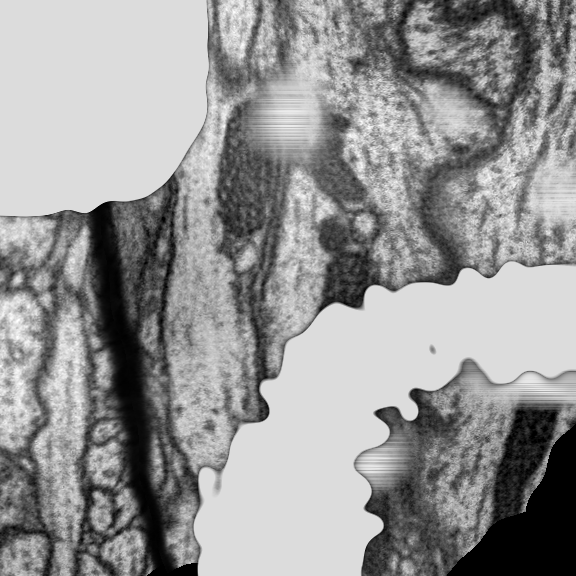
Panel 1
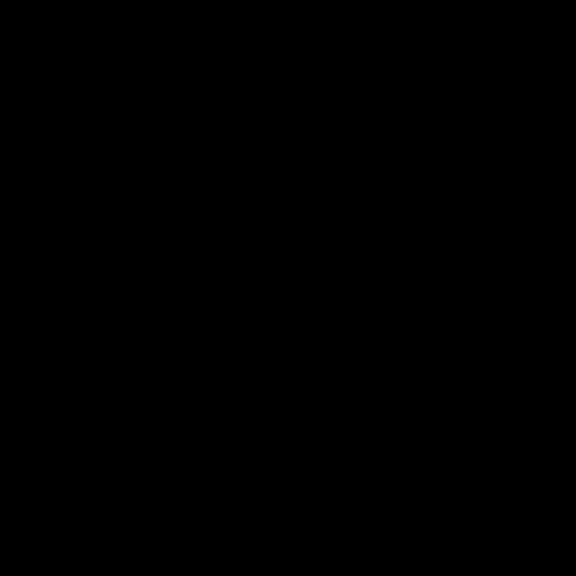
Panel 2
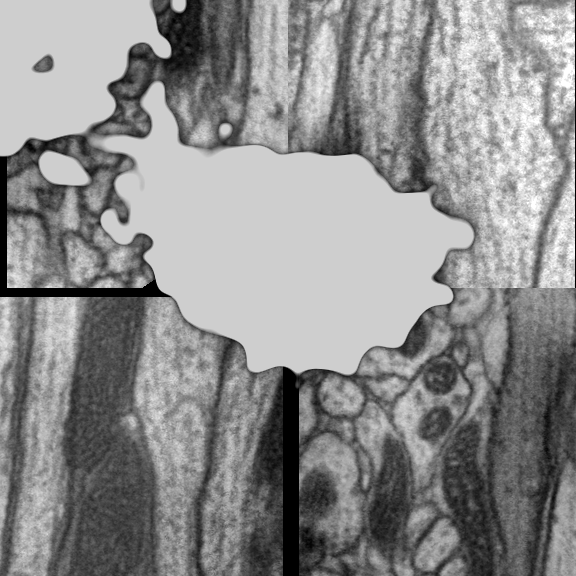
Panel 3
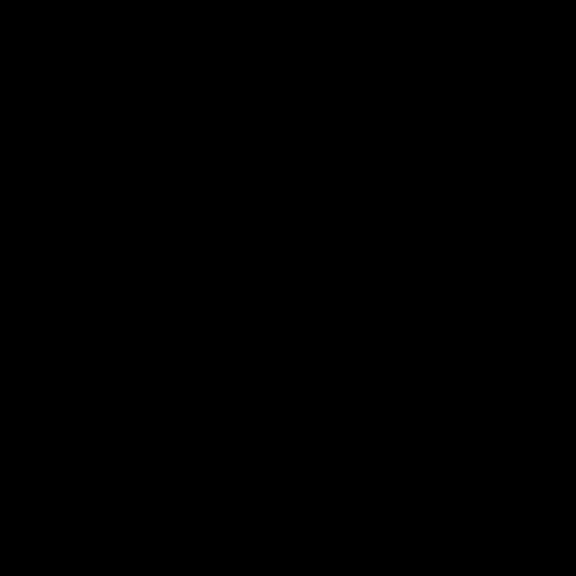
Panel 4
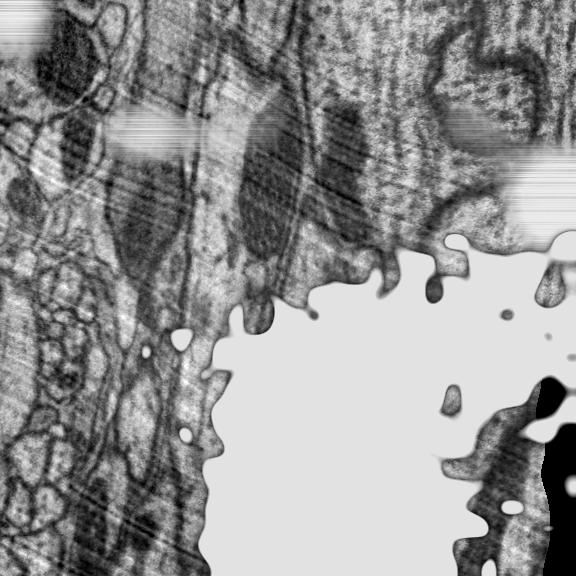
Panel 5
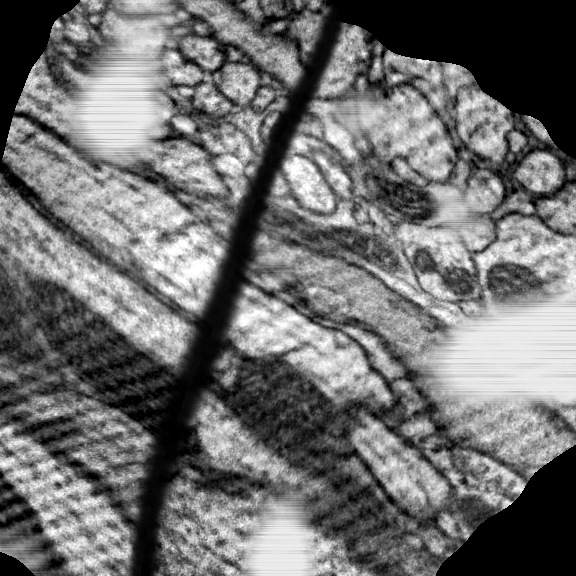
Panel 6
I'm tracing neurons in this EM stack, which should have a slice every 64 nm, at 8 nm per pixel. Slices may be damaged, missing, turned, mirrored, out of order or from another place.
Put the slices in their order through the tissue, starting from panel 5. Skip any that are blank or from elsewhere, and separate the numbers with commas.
5, 1, 6, 3

